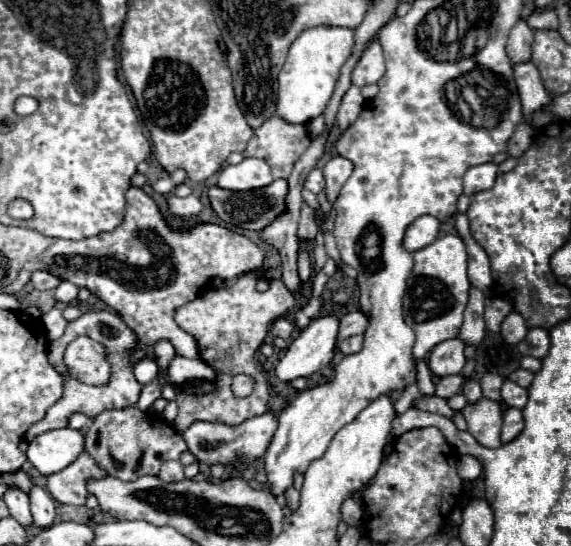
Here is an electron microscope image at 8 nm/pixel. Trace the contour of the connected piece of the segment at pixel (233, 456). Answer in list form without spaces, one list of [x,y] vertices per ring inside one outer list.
[[[264,413],[260,417],[248,419],[246,423],[238,425],[238,427],[226,427],[222,423],[206,423],[206,421],[194,421],[184,433],[182,439],[188,445],[188,451],[202,463],[214,465],[214,463],[224,463],[230,465],[234,463],[236,467],[246,467],[250,461],[258,459],[260,455],[264,455],[266,447],[270,445],[270,439],[276,431],[276,417],[270,413]]]

